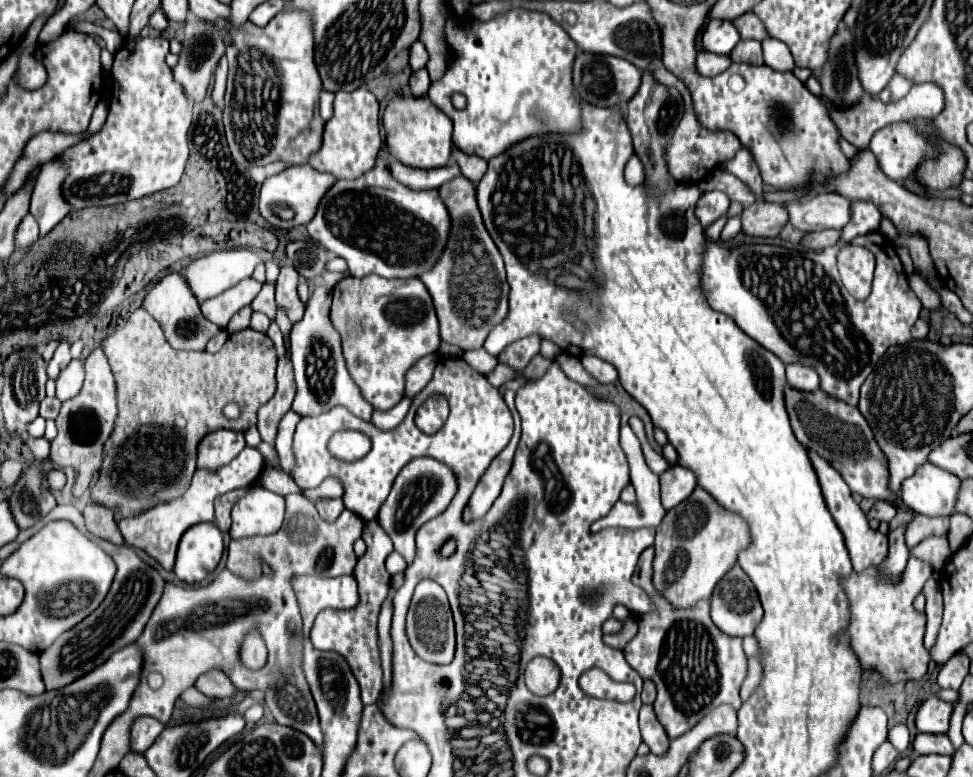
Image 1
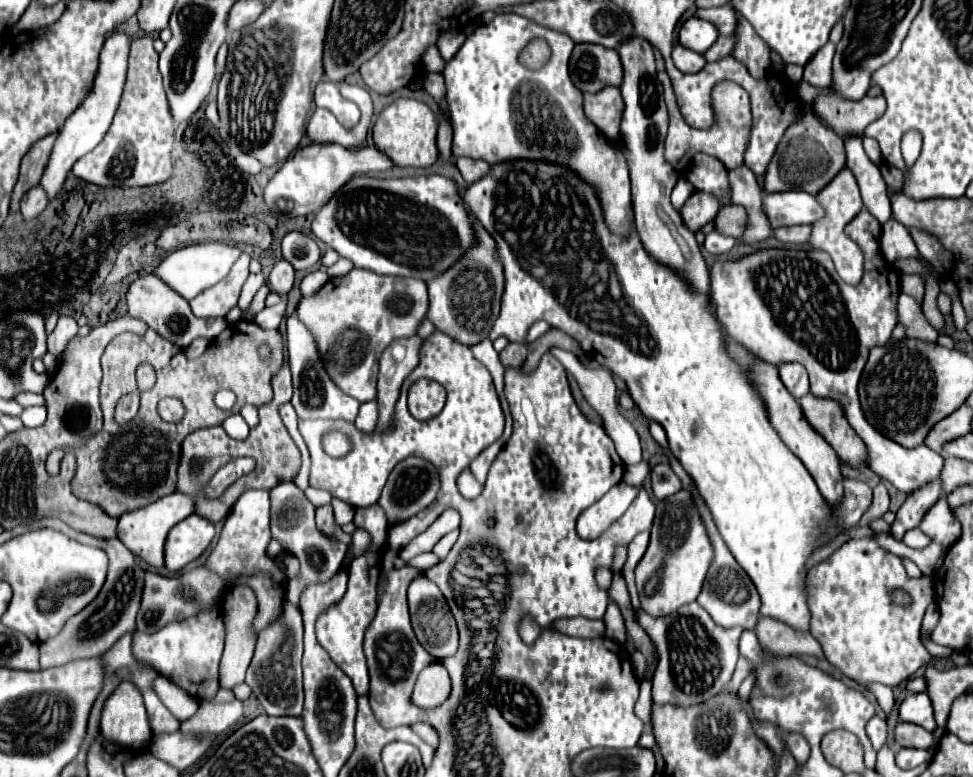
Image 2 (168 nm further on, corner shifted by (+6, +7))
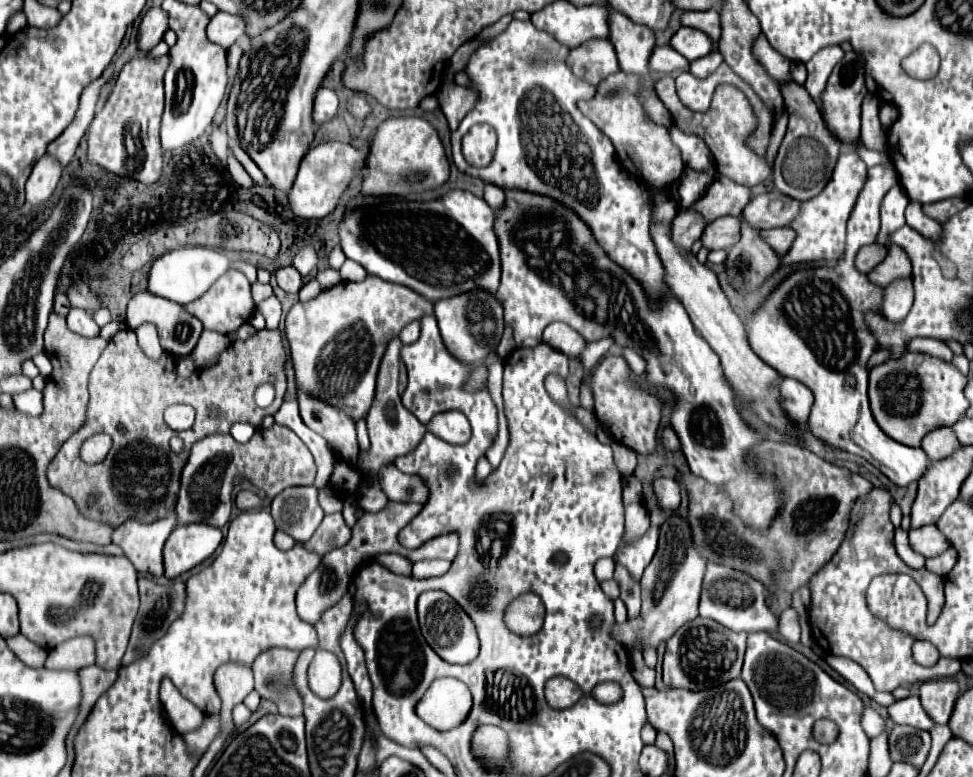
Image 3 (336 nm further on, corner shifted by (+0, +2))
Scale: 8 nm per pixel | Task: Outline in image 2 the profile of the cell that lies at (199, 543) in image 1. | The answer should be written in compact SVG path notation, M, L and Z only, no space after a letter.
M197 513L177 523L165 543L165 567L169 571L181 571L187 563L195 561L213 541L215 527L211 521Z

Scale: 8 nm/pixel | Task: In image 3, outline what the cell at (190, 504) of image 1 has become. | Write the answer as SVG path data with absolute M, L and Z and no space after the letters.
M169 514L163 520L153 524L139 524L127 520L113 530L113 544L121 546L123 554L133 562L135 570L141 574L153 574L155 578L163 576L163 544L175 528L175 514Z

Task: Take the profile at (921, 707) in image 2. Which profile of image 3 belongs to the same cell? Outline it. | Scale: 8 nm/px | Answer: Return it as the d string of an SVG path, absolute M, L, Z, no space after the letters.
M911 694L903 700L895 700L891 706L887 706L889 718L895 724L907 724L919 730L931 730L933 728L933 720L927 716L927 712L923 710L919 696Z

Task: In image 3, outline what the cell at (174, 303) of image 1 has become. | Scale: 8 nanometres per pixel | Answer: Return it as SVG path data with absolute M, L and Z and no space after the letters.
M147 290L137 292L131 298L129 308L127 308L127 326L129 328L135 330L135 328L139 328L145 322L151 322L151 324L157 326L157 332L159 332L159 340L161 340L163 350L167 350L167 352L171 352L175 356L187 356L187 354L191 354L191 350L195 348L195 344L197 344L197 340L199 340L199 336L203 332L201 322L195 316L187 314L181 304L175 304L171 300L165 300L161 296L155 296L155 294L147 292Z

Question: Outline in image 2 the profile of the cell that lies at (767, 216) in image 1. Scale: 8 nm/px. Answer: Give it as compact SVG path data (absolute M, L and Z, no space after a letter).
M723 205L715 217L715 229L723 235L731 235L735 239L741 239L745 233L747 213L739 205Z

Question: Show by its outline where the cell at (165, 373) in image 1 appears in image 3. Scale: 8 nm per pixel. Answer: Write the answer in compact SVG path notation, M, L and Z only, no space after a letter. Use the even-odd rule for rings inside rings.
M125 328L121 332L117 332L107 348L103 350L99 362L95 364L91 376L89 376L89 408L87 408L87 420L83 424L83 428L73 434L55 454L55 458L51 460L51 464L47 466L49 472L49 484L57 490L61 490L63 494L71 496L79 508L79 512L91 520L97 522L105 522L111 524L113 528L123 524L125 520L139 520L139 522L155 522L159 518L165 518L169 512L175 510L177 504L177 492L179 492L179 480L181 480L181 470L189 458L191 446L197 440L203 440L209 434L229 434L231 426L235 422L247 422L251 426L261 426L261 420L265 416L273 416L279 406L283 404L283 396L285 396L285 372L283 372L283 362L285 362L285 350L283 350L283 340L281 340L281 332L279 330L261 330L255 336L247 338L247 340L235 340L235 344L231 344L219 358L217 364L213 364L211 368L201 368L195 370L189 378L179 378L175 374L175 358L171 354L163 354L159 360L151 360L143 354L143 350L137 344L137 336L131 328ZM261 384L273 384L275 386L275 400L271 406L267 408L259 408L253 400L253 394L257 390L257 386ZM171 404L191 404L197 412L195 416L195 424L193 428L185 430L185 432L175 432L171 430L165 420L163 420L163 412L167 406ZM123 424L127 430L125 434L121 434L117 430L117 426ZM95 432L105 432L113 438L113 446L107 454L107 458L101 464L85 464L79 458L79 448L81 444L93 436ZM171 436L179 436L185 442L185 448L181 454L173 454L169 448L169 440ZM89 496L99 496L99 502L93 506L87 506L87 498Z

